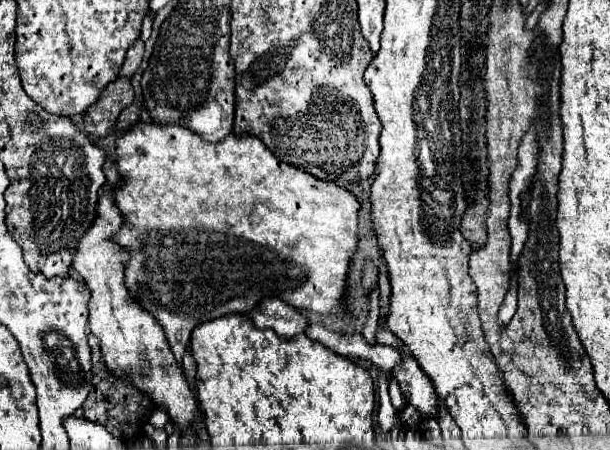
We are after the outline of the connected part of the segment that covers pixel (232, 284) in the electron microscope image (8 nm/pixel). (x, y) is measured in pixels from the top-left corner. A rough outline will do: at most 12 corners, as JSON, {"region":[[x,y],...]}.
{"region":[[252,135],[116,139],[124,285],[180,363],[280,297],[344,315],[356,197]]}

